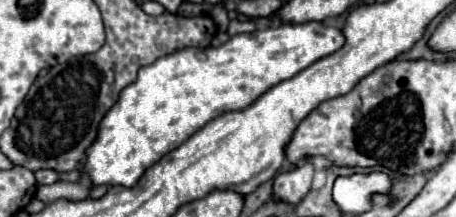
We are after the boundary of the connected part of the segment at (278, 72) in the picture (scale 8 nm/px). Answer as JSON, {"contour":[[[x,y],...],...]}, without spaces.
{"contour":[[[307,21],[233,35],[219,47],[185,47],[163,55],[155,63],[141,67],[137,79],[121,91],[117,103],[105,113],[97,139],[85,151],[81,171],[93,187],[133,187],[153,163],[177,149],[211,119],[227,111],[245,109],[267,89],[291,79],[309,63],[331,55],[343,43],[339,29]]]}

